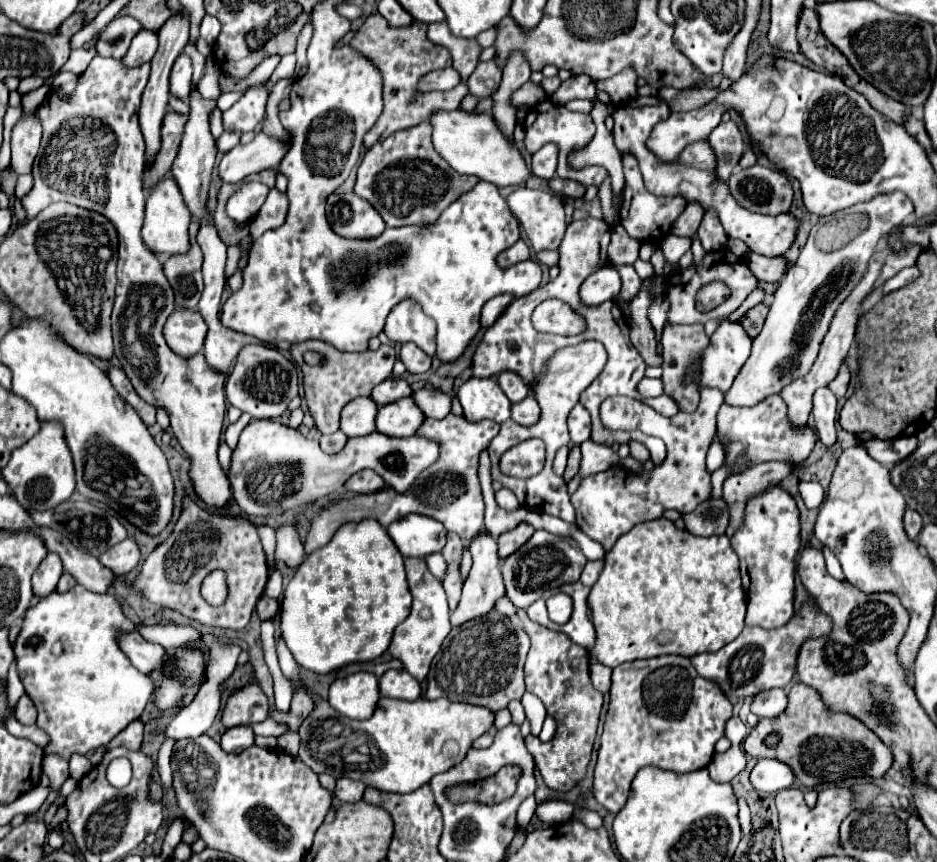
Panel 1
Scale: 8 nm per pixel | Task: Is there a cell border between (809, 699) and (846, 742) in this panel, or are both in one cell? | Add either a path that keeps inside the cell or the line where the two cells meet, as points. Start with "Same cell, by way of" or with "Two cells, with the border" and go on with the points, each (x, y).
Same cell, by way of (824, 724)

